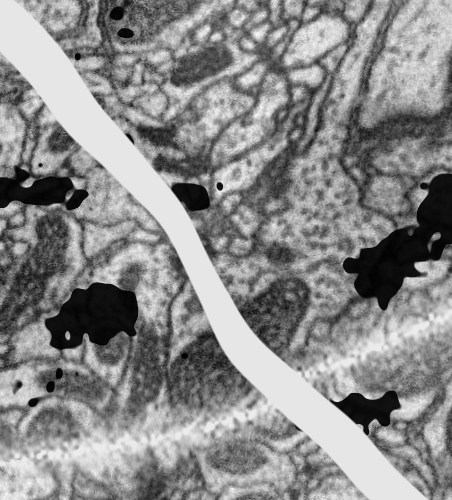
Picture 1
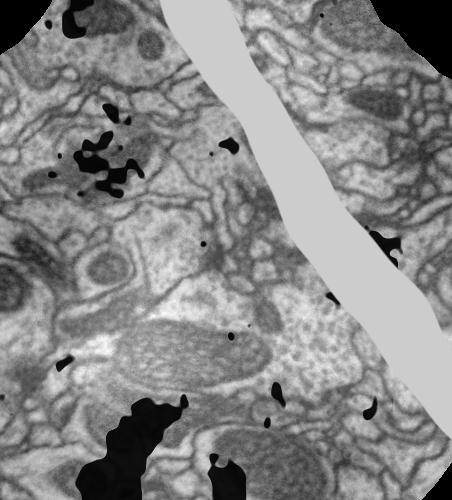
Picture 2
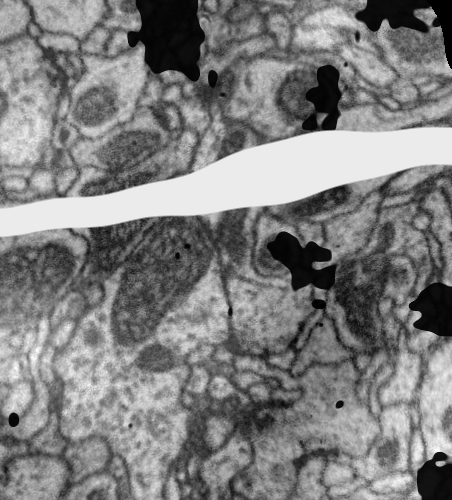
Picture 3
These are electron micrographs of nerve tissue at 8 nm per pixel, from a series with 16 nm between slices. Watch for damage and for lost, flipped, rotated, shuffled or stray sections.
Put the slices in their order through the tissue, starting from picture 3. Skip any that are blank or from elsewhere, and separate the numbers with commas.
3, 2, 1

